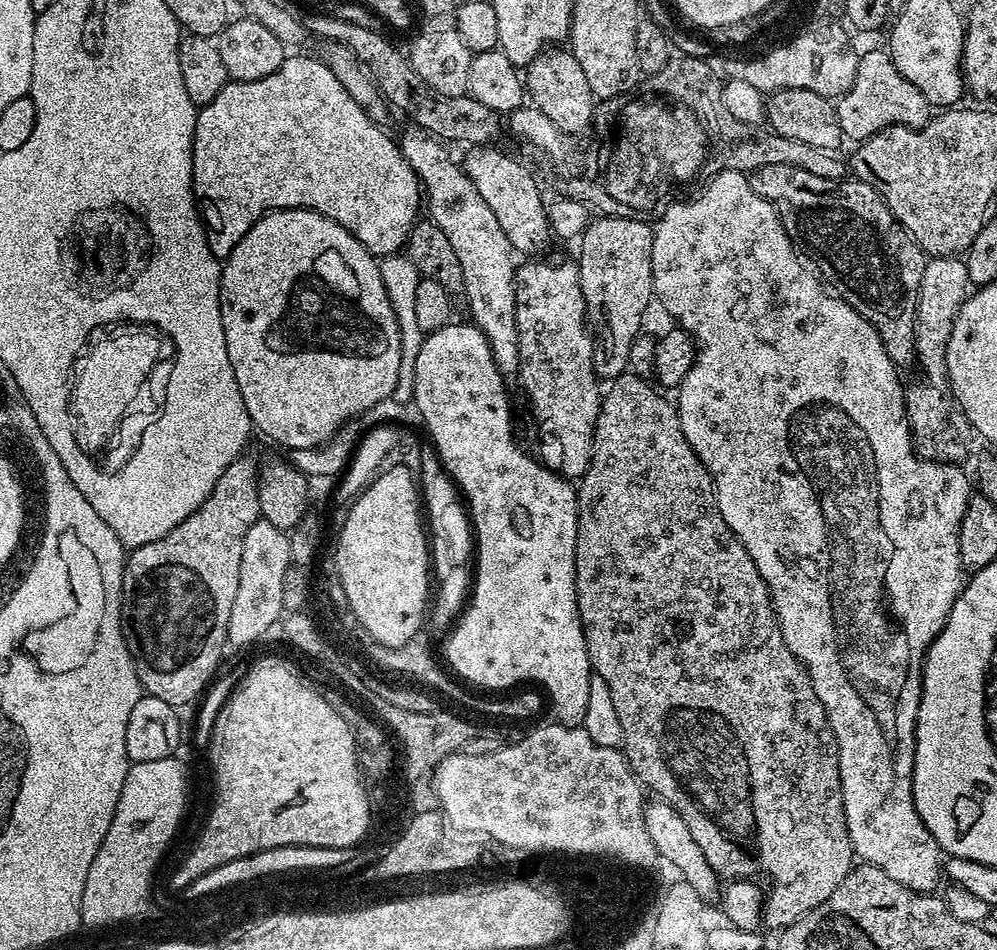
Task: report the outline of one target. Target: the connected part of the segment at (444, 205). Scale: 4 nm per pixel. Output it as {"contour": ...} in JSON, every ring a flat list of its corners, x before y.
{"contour":[[409,128,399,139,400,151,419,177,424,189,426,210,433,224,442,230,461,263,464,300,468,302,471,323,482,330,490,342,495,364,505,376,519,371,516,316,516,251,502,231,482,194,463,167,450,158,439,139,417,128]]}

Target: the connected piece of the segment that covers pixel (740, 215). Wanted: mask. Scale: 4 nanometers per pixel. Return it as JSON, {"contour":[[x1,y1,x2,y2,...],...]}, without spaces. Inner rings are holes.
{"contour":[[726,169,716,174,693,200,680,200,669,208,667,205,659,213,660,221,655,221,652,233,652,291,655,299,664,303,665,310,676,319,673,321,689,332,696,343,696,360,686,378,682,378,674,396,682,434,686,434,686,442,690,442,694,454,698,454,702,466,706,466,711,474,718,510,722,510,726,526,730,526,738,542,742,542,746,554,750,554,758,574,764,579,772,599,772,609,780,622,782,638,786,638,786,646,790,646,808,671,814,694,818,694,818,702,822,702,826,710,826,718,838,746,842,802,853,853,863,863,886,870,894,882,902,882,902,886,915,892,932,894,937,891,936,883,940,876,942,880,942,849,934,834,926,830,914,806,912,771,916,753,916,715,925,655,937,634,943,630,952,603,966,580,966,569,958,554,958,530,974,488,969,473,967,476,959,463,916,455,912,447,912,432,908,429,908,412,904,408,906,388,900,385,901,373,890,354,886,354,879,330,862,318,854,306,831,291,815,267,805,257,805,261,800,257,801,249,784,229,776,208,766,202,766,198,754,194,745,173]]}

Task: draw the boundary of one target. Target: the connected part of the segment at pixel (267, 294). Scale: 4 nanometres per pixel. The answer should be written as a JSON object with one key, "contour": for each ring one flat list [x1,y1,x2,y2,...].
{"contour":[[277,208,275,212,265,212,261,220,256,220,254,226,250,226,250,230,246,230,246,234,238,242,238,246,234,246,234,250,230,250,230,254,223,257,222,267,220,270,220,313,222,314,222,330,226,334,226,354,230,354,230,366,234,366,234,378,238,378,238,390,242,390,242,402,246,402,246,410,251,418,255,431,261,432,264,436,269,436,276,444,281,444,285,450,293,448,316,448,320,444,328,443,328,439,332,437,343,424,355,421,356,415,360,411,368,412,375,404,380,404,384,399,391,397,396,390,398,382,398,374,400,373,400,359,402,359,402,346,400,345,400,327,398,326,398,318,394,314,394,310,390,306,390,298,386,294,386,286,382,286,382,274,380,273,380,265,377,257,366,250,366,246,362,246,362,242,358,242,358,238,354,238,354,234,350,234,350,230,346,230,342,226,338,226,338,222,334,222,330,218,326,218,322,214,318,214,314,210,306,210,305,208]]}

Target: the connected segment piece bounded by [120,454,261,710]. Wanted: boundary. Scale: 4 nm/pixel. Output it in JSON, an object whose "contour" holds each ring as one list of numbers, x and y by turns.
{"contour":[[241,454,234,462,230,462,230,466,226,466,222,478,218,478,218,482,212,493,206,498,206,502,202,502,202,506,198,510,194,510,194,514,190,514,190,518,186,518,186,522,174,526,174,530,170,530,170,534,158,538,158,542,150,542,146,546,131,549,127,553,122,594,120,595,120,629,124,635,126,646,134,658,134,666,138,670,141,689,147,695,162,698,162,702,172,705,177,710,183,709,183,704,188,704,191,700,199,701,205,695,206,689,213,683,214,677,217,675,216,667,219,666,220,659,224,656,224,648,226,649,228,644,230,610,234,606,234,594,238,594,238,578,242,566,242,542,246,542,246,530,250,530,250,526,254,526,256,521,261,519,258,488,257,461,252,461,248,454]]}

